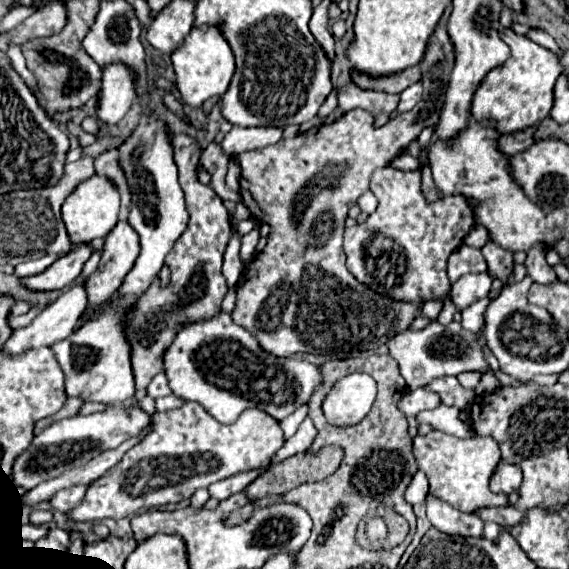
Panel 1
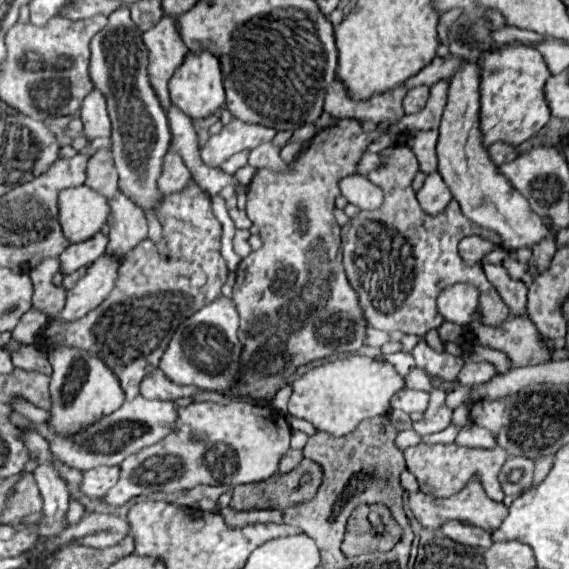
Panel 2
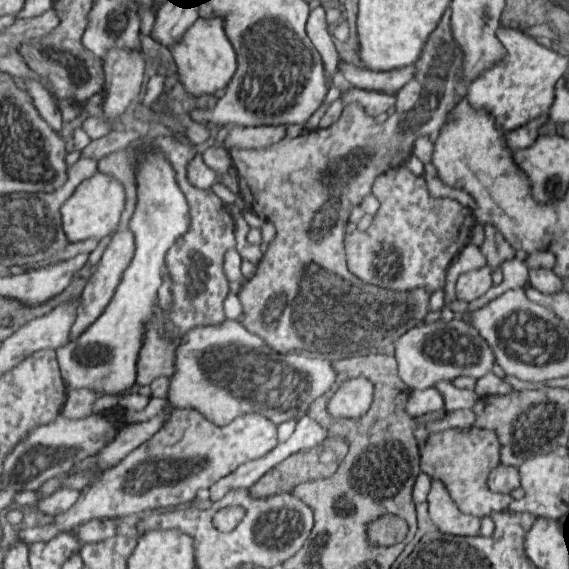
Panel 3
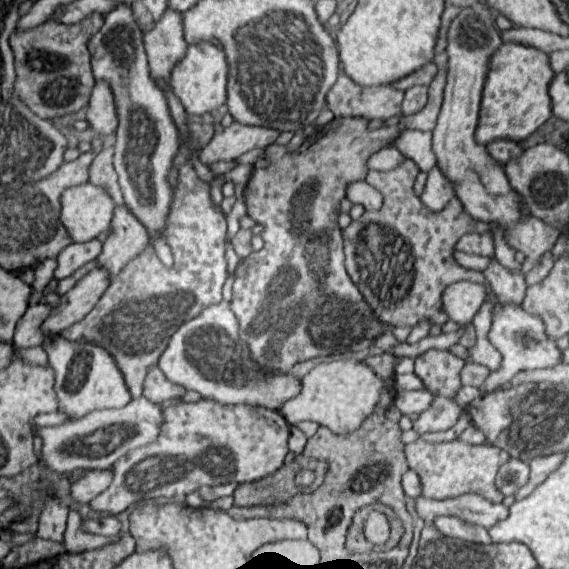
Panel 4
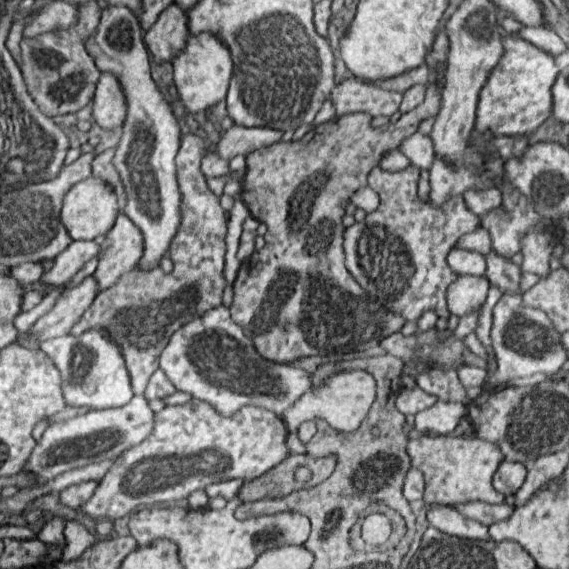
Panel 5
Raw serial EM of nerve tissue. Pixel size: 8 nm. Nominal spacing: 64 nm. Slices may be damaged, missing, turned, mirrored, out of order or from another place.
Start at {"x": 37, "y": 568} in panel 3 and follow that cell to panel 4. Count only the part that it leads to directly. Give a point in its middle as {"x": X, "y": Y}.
{"x": 51, "y": 527}

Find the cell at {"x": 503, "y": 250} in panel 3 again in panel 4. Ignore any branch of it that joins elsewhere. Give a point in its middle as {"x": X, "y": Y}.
{"x": 509, "y": 286}

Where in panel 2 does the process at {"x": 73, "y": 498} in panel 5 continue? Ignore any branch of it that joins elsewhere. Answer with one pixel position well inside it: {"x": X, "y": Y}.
{"x": 96, "y": 483}

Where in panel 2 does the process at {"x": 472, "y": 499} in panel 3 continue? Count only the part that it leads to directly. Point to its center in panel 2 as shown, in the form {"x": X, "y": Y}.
{"x": 443, "y": 471}

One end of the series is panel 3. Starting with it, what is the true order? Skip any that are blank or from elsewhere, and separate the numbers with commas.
3, 1, 5, 4, 2

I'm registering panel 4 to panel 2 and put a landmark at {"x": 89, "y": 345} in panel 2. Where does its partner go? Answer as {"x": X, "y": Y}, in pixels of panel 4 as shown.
{"x": 89, "y": 345}

